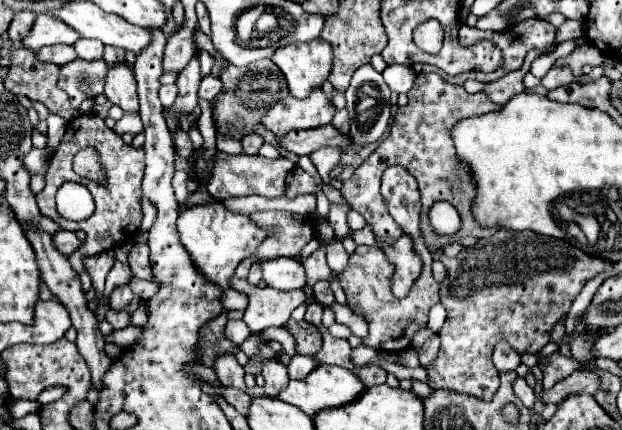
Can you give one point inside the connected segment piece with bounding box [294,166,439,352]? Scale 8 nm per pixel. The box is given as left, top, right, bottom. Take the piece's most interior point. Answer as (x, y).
(392, 321)

